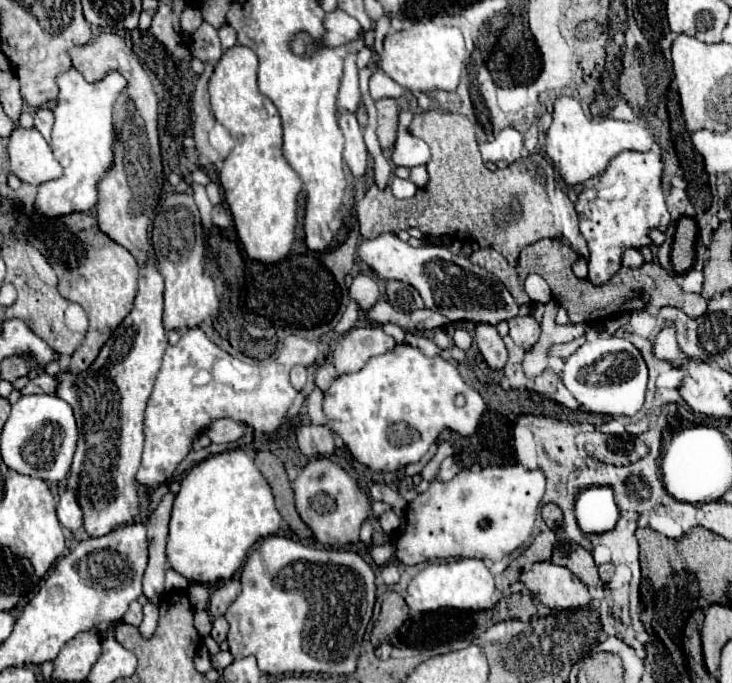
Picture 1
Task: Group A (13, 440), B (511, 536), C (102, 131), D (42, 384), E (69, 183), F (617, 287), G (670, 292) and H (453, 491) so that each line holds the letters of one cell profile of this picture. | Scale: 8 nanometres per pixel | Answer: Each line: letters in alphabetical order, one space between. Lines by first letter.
A
B H
C E
D
F G

